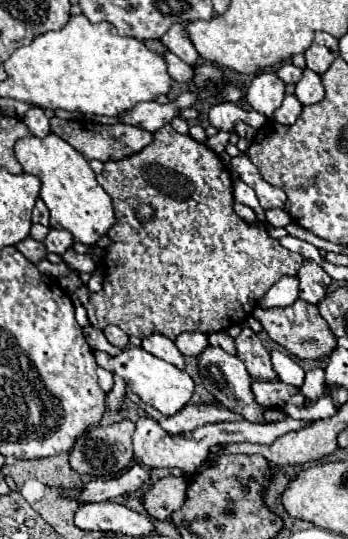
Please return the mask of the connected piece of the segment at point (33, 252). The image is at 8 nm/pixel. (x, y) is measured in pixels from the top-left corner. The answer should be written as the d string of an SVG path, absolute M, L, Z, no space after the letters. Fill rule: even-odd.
M24 238L22 242L16 244L16 248L18 248L28 260L32 260L32 264L38 264L38 262L44 260L46 254L48 254L48 250L44 248L44 244L42 244L42 242L36 242L36 240L32 240L32 238Z

